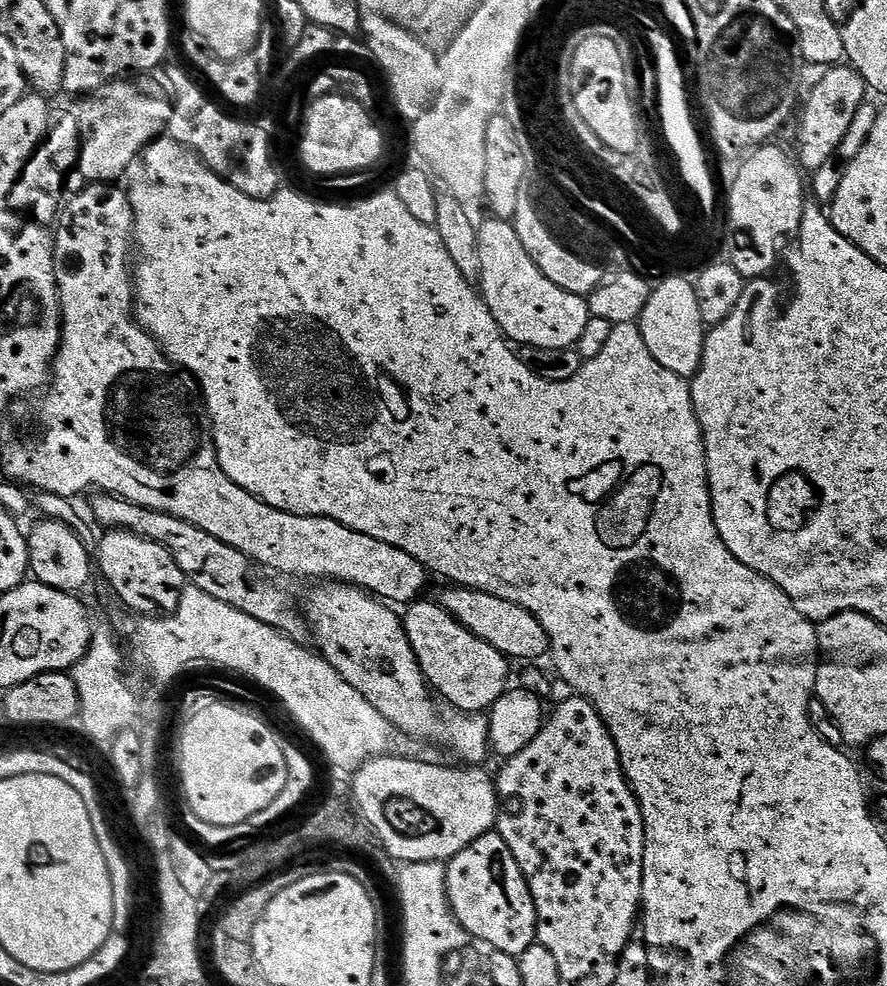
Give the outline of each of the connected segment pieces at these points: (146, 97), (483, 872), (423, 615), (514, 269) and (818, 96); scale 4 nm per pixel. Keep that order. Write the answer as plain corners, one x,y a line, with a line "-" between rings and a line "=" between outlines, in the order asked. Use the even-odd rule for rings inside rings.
136,74
112,81
91,93
78,110
81,152
77,171
87,183
117,183
126,175
134,158
157,139
172,117
172,98
167,87
148,74
=
495,830
487,832
482,838
470,842
470,846
466,846
457,856
447,861
446,890
452,913
456,916
461,928
473,941
479,942
481,945
489,944
492,952
505,952
517,958
531,944
537,943
536,907
534,898
530,894
530,886
526,882
518,862
514,862
514,854
510,854
510,846
506,846
506,842
500,837
499,832
=
421,598
407,605
405,612
408,613
403,613
402,616
404,629
410,638
410,646
418,658
425,680
441,701
444,699
446,703
453,704
458,711
464,712
463,714
487,713
510,688
510,684
507,683
508,667
510,667
508,657
494,650
490,642
482,642
482,638
470,634
470,630
466,630
466,626
457,622
446,609
440,607
439,603
427,604
426,601
427,599
=
488,218
485,224
479,225
478,258
482,258
479,291
498,326
513,345
534,346
542,350
576,347
590,318
587,299
562,290
562,286
554,286
554,282
538,270
534,258
526,254
526,246
522,246
509,221
=
840,64
829,67
827,72
811,90
800,118
800,138
796,160
799,167
808,174
814,173
836,155
843,135
850,128
861,106
866,102
868,87
864,79
850,66

